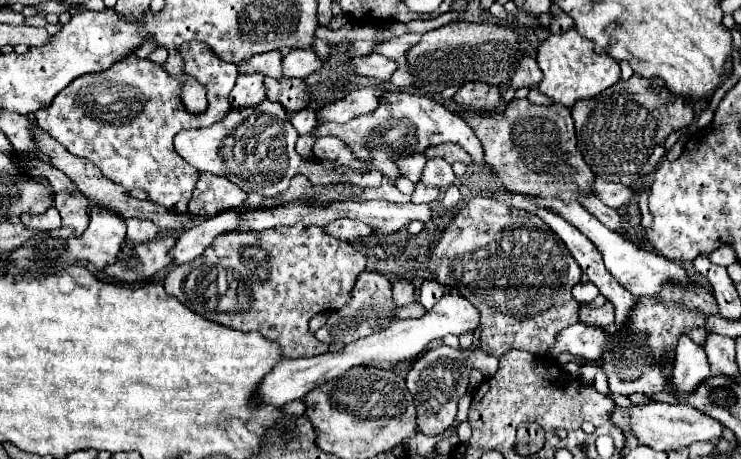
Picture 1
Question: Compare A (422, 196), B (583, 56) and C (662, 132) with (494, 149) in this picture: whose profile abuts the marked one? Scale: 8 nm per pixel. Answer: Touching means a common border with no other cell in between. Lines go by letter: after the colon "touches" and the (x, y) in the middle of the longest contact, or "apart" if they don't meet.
A: apart
B: touches (562, 105)
C: touches (577, 145)

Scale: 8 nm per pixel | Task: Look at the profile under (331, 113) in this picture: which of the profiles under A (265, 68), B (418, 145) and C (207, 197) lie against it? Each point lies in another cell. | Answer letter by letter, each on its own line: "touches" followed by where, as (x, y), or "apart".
A: apart
B: touches (356, 115)
C: apart

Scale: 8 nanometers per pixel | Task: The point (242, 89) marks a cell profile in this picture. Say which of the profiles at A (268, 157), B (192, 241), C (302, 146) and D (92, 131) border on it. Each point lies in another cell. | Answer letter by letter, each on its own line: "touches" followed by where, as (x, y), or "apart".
A: touches (249, 106)
B: apart
C: apart
D: touches (231, 90)

